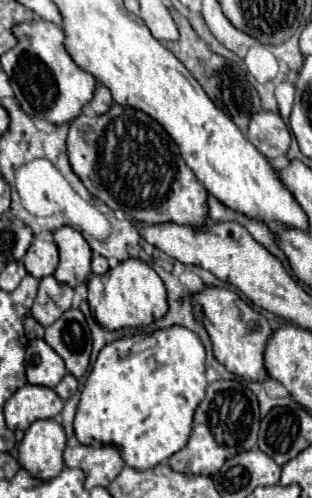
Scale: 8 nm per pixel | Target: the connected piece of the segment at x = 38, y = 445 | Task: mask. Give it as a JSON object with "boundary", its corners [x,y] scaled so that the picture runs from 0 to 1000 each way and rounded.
{"boundary":[[[128,841],[109,845],[83,865],[58,898],[58,926],[103,958],[122,958],[128,950],[128,962],[147,966],[192,954],[192,946],[205,942],[205,898],[205,857],[173,841]]]}

